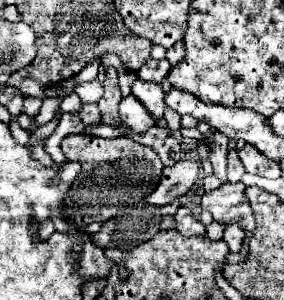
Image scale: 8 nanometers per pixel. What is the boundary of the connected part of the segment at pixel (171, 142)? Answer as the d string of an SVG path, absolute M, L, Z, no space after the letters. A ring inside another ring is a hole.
M155 127L155 129L147 131L147 133L129 133L129 137L133 141L139 141L141 145L151 147L161 157L161 161L163 161L165 167L172 167L181 159L179 157L181 155L179 141L173 135L169 135L167 129Z

